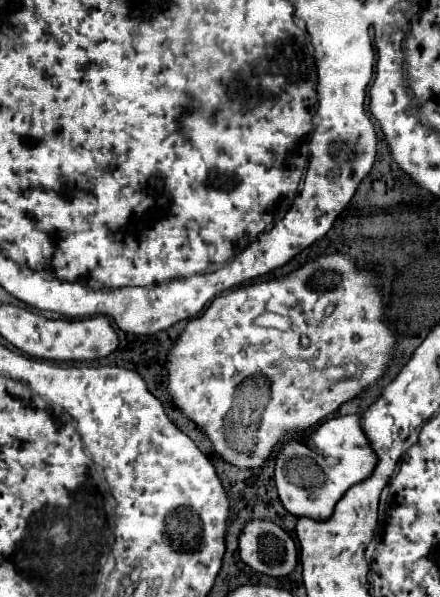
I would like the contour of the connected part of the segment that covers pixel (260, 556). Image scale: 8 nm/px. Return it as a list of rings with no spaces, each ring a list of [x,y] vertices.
[[[248,521],[240,537],[240,559],[268,577],[286,577],[298,563],[292,537],[272,521]]]

